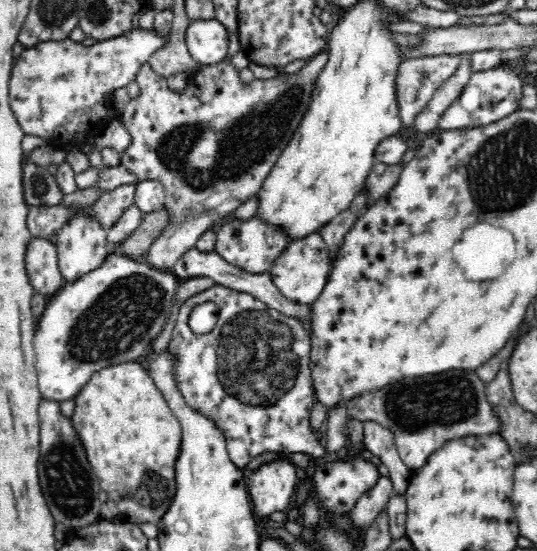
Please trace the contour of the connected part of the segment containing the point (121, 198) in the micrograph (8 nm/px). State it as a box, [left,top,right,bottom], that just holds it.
[85,184,135,229]

